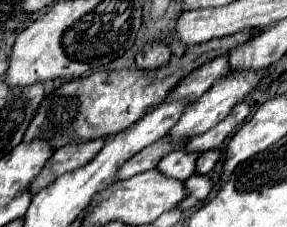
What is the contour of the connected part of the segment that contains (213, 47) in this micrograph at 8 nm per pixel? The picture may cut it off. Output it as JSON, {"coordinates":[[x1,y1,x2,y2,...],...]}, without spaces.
{"coordinates":[[256,28,242,30,238,34,230,34,226,38,214,38,210,42,194,46,190,52,186,52,178,62,160,66,158,70,138,70,138,68,124,68,114,72,94,72,88,78,78,78,72,82,62,84,60,88,52,90,44,102,40,104,34,120,30,122,24,142,30,142,34,138,44,138,50,142,50,146,62,148,70,142,86,142,100,136,112,136,120,130,130,128,136,124,146,112,150,112,156,104,164,102,164,98,170,94,170,90,188,74,194,72,198,66,230,54,234,48,242,46,246,40,252,40]]}

